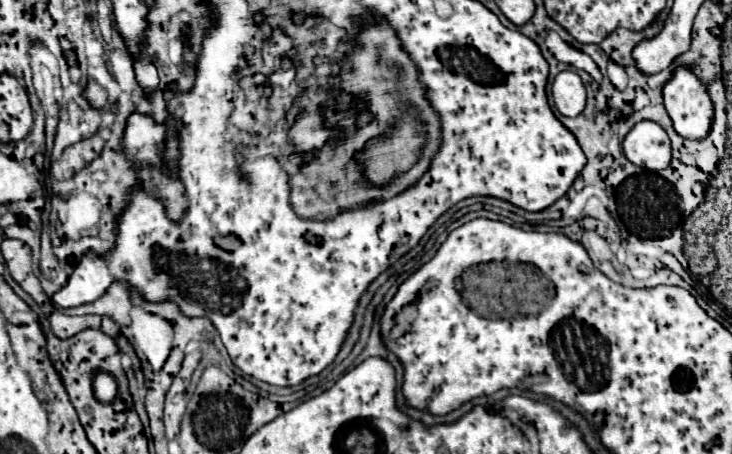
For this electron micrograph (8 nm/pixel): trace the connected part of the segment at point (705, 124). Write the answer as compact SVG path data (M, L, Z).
M685 66L677 68L663 88L673 128L683 138L705 138L711 130L713 104L699 78Z

